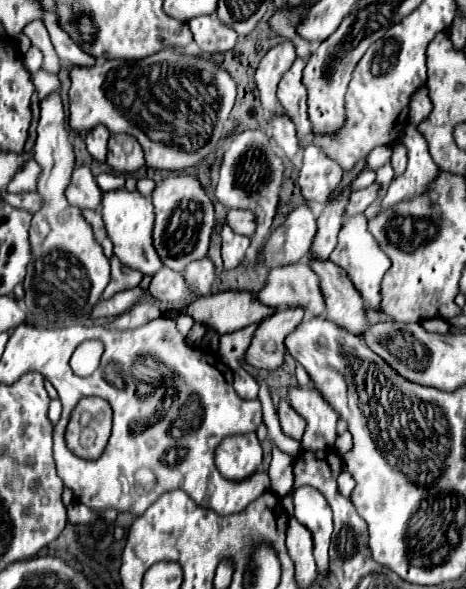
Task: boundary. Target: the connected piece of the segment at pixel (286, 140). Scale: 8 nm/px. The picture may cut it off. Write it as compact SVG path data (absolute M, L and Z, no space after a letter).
M271 115L269 117L269 123L271 123L271 135L273 135L273 141L279 145L279 149L289 157L289 159L295 159L297 151L299 151L299 141L297 141L297 135L295 135L295 125L291 123L289 117L285 115Z

